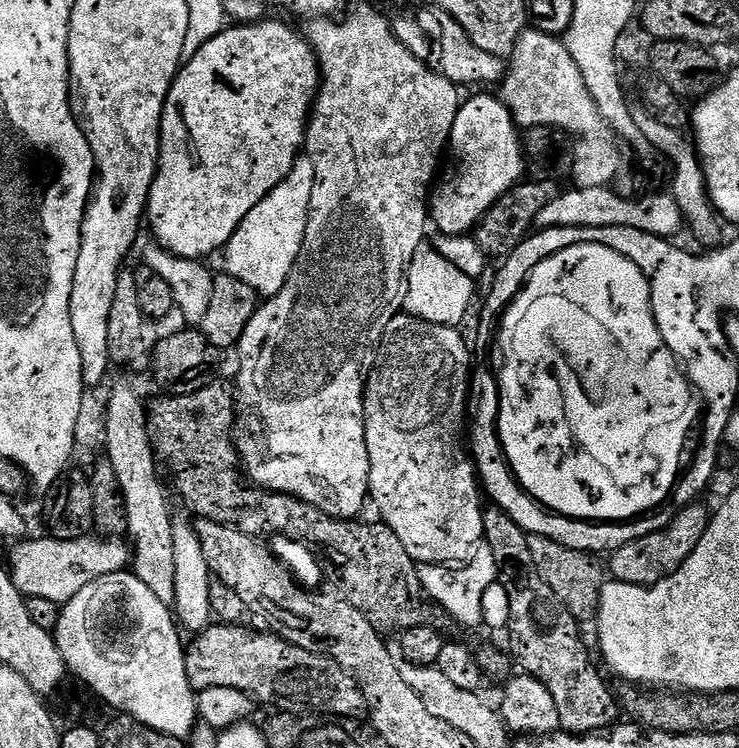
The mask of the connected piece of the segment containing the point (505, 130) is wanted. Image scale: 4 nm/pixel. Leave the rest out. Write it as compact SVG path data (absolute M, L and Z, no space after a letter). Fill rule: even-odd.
M476 96L473 100L465 99L454 118L450 152L456 155L457 176L449 184L437 187L430 196L430 220L444 236L460 236L463 232L471 233L480 223L485 212L494 207L499 200L517 184L521 183L526 165L526 153L518 125L512 118L512 111L505 106L503 99L492 96Z

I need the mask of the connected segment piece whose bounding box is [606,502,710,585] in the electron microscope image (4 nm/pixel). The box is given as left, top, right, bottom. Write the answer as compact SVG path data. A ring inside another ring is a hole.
M700 502L683 505L665 528L646 533L634 542L626 542L626 546L611 553L606 560L606 568L611 579L621 584L656 584L680 569L682 562L690 558L694 546L698 546L702 534L706 534L708 529L710 512L702 505Z

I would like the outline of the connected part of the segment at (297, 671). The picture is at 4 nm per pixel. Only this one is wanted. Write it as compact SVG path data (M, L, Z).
M209 623L207 629L193 639L196 641L187 645L184 654L186 678L197 693L208 687L233 687L234 690L252 697L257 705L269 704L270 707L276 708L272 710L277 713L299 712L323 714L328 718L347 718L346 716L356 716L365 711L364 695L358 682L330 657L302 650L268 630L255 632L252 628L239 628L236 624L216 623Z

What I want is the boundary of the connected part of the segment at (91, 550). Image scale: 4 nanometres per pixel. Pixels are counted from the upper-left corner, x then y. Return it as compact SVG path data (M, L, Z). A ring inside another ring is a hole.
M92 534L77 540L28 539L13 543L16 545L6 565L14 586L18 586L26 598L50 598L50 602L63 606L78 594L78 590L82 590L82 586L90 586L90 582L106 574L123 572L130 564L130 548L123 539L97 538Z

